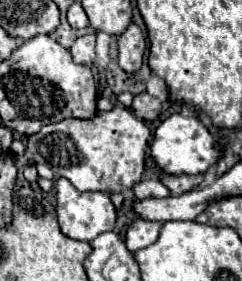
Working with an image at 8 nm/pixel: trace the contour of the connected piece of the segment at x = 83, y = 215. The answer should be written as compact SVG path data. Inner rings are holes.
M60 177L56 181L56 213L58 213L58 223L60 223L60 231L70 237L70 239L78 239L78 241L92 241L94 237L98 237L100 233L112 231L114 223L116 223L116 209L110 201L110 197L106 193L100 191L86 191L80 193L72 187L72 183L64 177Z

